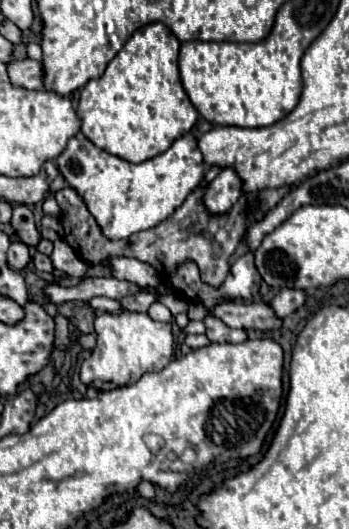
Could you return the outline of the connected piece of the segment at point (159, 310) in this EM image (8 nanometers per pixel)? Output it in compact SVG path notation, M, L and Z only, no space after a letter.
M160 302L152 304L148 313L150 313L150 317L156 319L156 321L171 322L172 319L170 310Z

